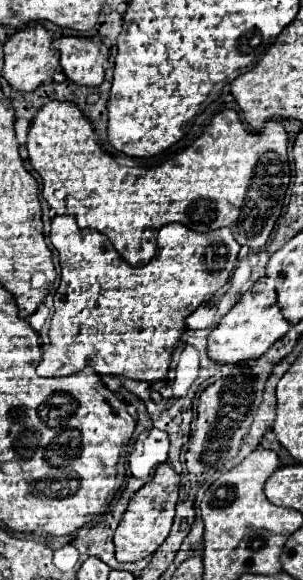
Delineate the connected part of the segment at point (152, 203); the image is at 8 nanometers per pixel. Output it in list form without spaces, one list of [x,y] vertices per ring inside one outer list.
[[[49,102],[37,112],[29,130],[27,150],[33,170],[43,180],[41,194],[47,204],[57,214],[71,214],[81,228],[89,226],[105,234],[131,266],[145,266],[155,256],[157,232],[165,224],[179,222],[195,232],[239,226],[243,206],[247,206],[247,194],[251,194],[251,178],[255,178],[255,166],[259,166],[259,162],[263,162],[263,178],[267,178],[271,162],[275,162],[275,170],[287,174],[287,132],[283,124],[269,120],[261,132],[249,132],[231,108],[221,110],[189,148],[153,168],[119,168],[119,164],[99,148],[91,122],[71,102]]]

